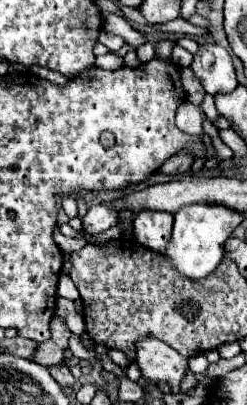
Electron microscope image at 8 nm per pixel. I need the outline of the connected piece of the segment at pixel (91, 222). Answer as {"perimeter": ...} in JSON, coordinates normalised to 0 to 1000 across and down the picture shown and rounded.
{"perimeter":[[[385,506],[352,521],[352,531],[336,541],[336,570],[368,575],[368,580],[401,580],[474,551],[482,551],[474,516],[457,516],[449,506]]]}

